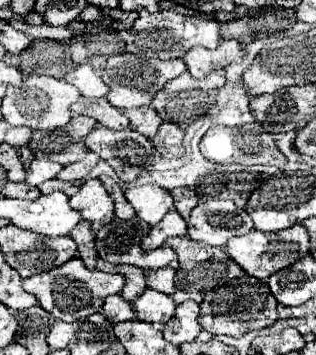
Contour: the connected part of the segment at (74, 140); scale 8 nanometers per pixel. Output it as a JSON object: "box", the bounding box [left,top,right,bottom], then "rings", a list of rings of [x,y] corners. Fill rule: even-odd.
{"box":[28,115,98,165],"rings":[[[74,115],[72,123],[54,131],[34,131],[32,143],[28,147],[38,159],[56,161],[60,165],[70,165],[88,153],[84,137],[96,129],[98,121],[84,115]]]}

